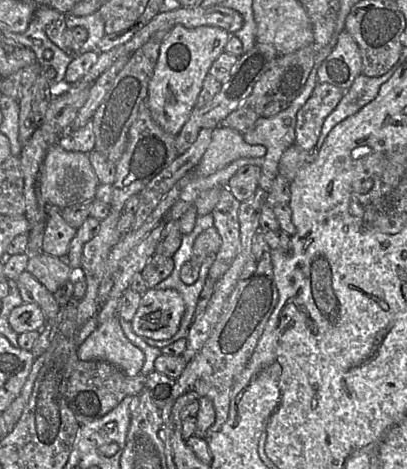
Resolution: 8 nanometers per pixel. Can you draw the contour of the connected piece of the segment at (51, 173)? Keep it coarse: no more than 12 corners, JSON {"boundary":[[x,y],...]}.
{"boundary":[[48,150],[40,195],[61,210],[92,202],[98,180],[86,153]]}

